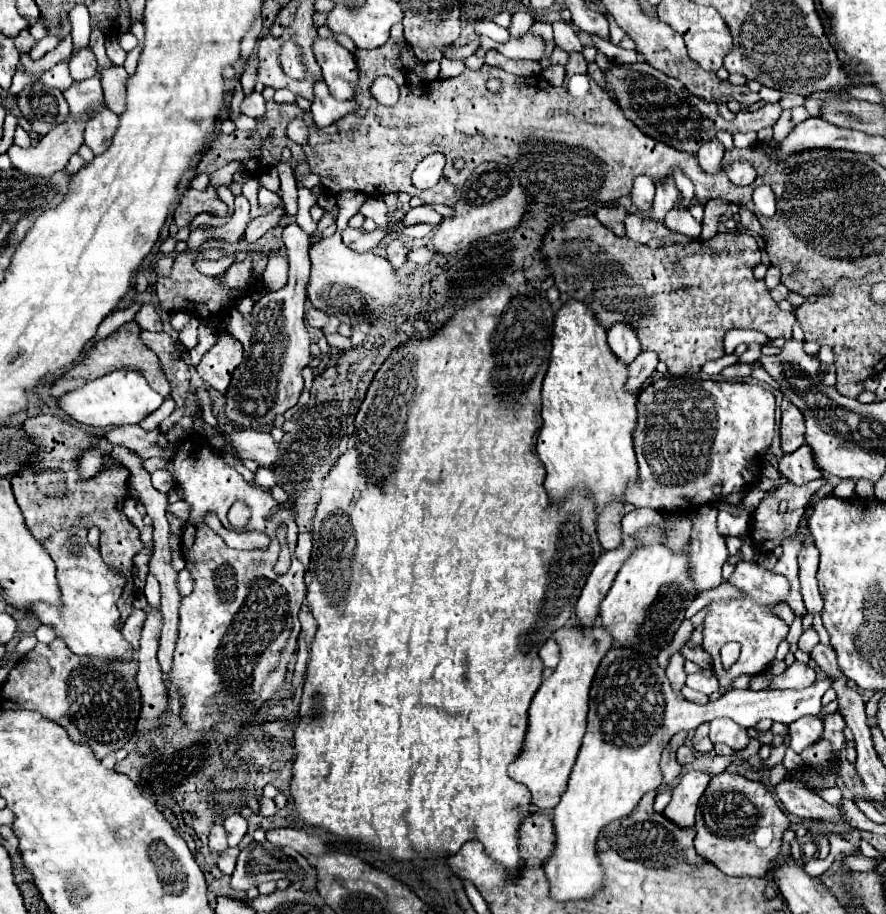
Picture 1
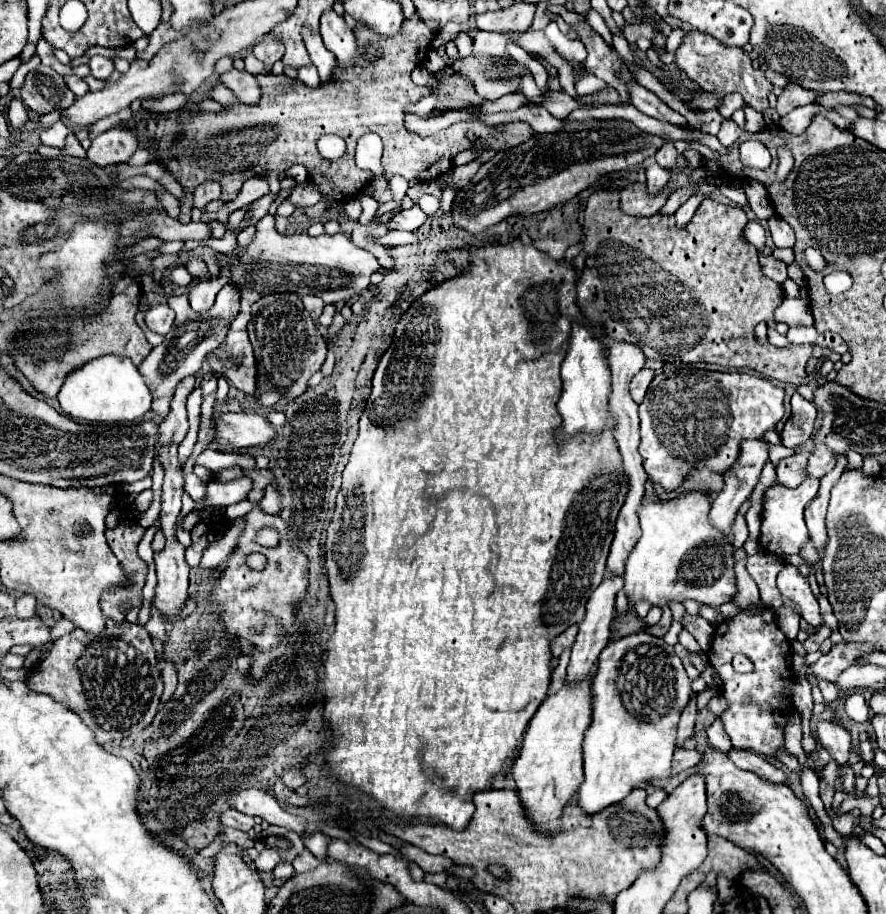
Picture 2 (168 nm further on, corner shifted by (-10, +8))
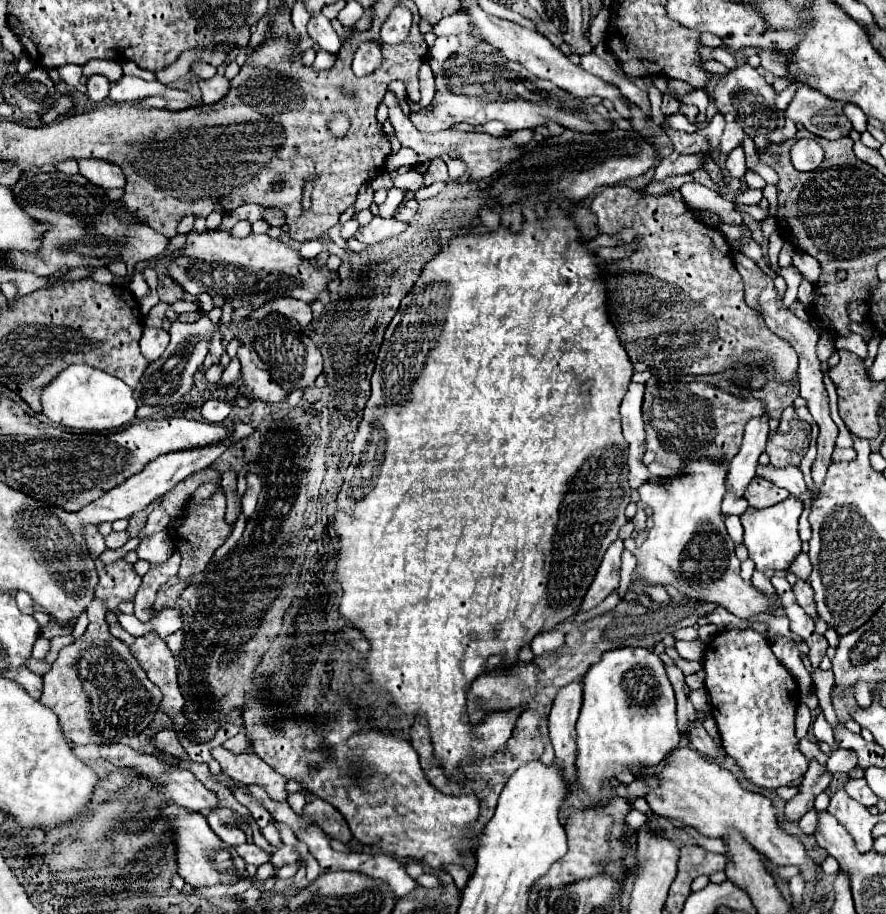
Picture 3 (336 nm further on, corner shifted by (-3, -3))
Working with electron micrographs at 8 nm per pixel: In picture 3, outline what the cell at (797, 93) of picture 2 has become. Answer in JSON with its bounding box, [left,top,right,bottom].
[783,86,853,140]

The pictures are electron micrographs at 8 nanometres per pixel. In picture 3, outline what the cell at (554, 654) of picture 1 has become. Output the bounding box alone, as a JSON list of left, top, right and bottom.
[531,630,563,656]

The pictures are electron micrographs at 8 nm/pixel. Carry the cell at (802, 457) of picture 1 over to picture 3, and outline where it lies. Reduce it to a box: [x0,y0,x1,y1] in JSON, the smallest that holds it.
[743,478,787,510]

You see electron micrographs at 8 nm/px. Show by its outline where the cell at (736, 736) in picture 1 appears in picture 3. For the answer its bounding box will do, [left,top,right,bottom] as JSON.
[703,630,807,790]

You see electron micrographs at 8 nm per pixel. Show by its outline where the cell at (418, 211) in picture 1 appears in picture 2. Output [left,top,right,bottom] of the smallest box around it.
[388,207,428,231]

